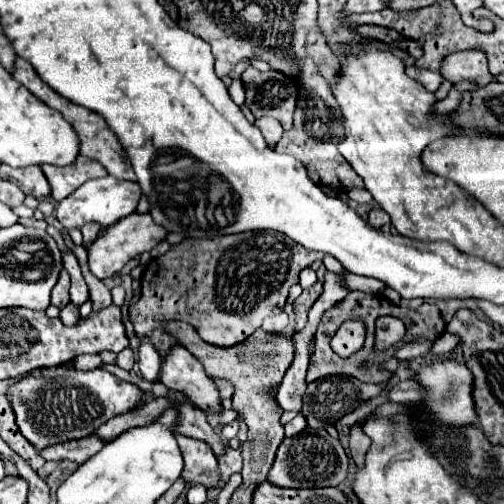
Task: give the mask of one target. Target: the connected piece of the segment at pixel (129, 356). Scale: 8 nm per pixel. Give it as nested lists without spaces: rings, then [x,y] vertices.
[[[125,348],[117,354],[117,366],[123,368],[123,370],[133,370],[133,364],[135,364],[135,356],[133,356],[133,350],[131,348]]]

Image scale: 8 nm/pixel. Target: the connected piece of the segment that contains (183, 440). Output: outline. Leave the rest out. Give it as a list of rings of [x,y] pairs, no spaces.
[[[177,436],[181,454],[185,458],[185,468],[181,472],[181,478],[185,480],[185,486],[203,486],[205,490],[217,488],[221,482],[221,474],[217,468],[217,458],[211,450],[211,446],[203,440]]]

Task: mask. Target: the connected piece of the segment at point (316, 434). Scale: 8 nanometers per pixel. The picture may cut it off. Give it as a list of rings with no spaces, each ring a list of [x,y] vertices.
[[[305,428],[293,438],[285,438],[277,450],[275,462],[267,480],[281,488],[323,488],[339,486],[347,476],[347,456],[337,438],[331,438],[323,428]]]

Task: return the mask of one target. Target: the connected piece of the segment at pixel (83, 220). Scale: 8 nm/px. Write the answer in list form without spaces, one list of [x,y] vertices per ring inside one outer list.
[[[105,176],[105,178],[95,178],[95,180],[87,180],[81,188],[77,188],[71,196],[67,196],[65,200],[61,200],[57,204],[55,216],[57,220],[67,228],[83,228],[89,222],[99,224],[101,230],[111,228],[113,224],[117,224],[121,218],[133,214],[137,210],[141,198],[141,188],[137,182],[127,182],[127,180],[117,180],[113,176]]]

